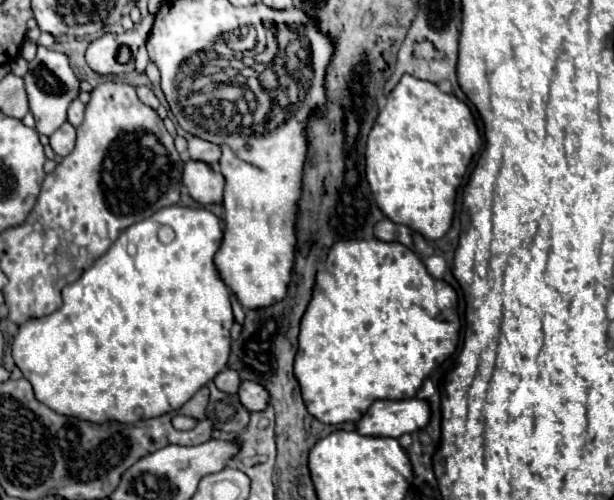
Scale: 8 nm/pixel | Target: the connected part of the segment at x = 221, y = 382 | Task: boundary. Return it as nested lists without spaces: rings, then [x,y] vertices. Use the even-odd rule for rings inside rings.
[[[222,370],[216,378],[214,378],[214,384],[220,392],[226,392],[226,394],[236,394],[238,388],[240,388],[240,376],[236,370]]]

